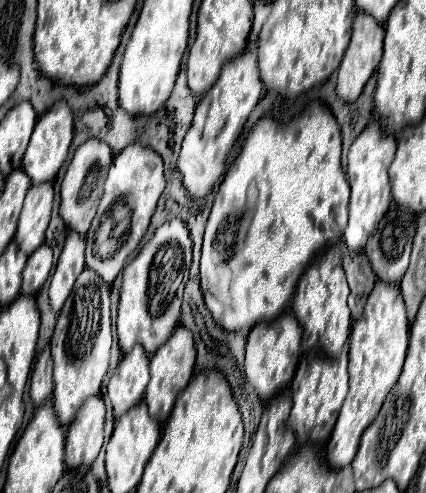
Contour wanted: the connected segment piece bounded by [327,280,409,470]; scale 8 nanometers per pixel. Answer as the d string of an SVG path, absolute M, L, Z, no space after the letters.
M375 282L373 292L365 304L361 320L353 324L349 336L349 394L339 412L333 434L327 442L327 464L335 470L349 466L359 450L359 440L365 428L375 420L389 390L399 380L409 340L409 322L405 316L403 296L399 286Z

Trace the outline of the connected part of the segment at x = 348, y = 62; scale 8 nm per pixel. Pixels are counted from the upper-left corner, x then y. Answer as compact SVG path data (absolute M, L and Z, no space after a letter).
M359 12L355 16L355 22L353 22L353 36L351 36L351 42L347 46L347 52L343 56L343 62L337 70L337 96L343 100L343 102L355 102L359 98L359 94L363 92L363 86L367 84L367 80L373 76L379 60L381 60L381 54L383 54L383 36L385 36L385 28L381 24L377 24L377 20L369 14L363 14Z

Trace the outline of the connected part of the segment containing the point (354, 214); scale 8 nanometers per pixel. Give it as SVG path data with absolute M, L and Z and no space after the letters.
M375 120L359 134L349 150L347 164L347 180L351 186L351 202L349 202L349 224L345 230L345 244L351 252L361 252L369 240L369 236L377 230L379 222L389 210L391 204L391 186L387 178L387 170L395 158L397 142L391 136L381 136L381 128L377 128Z

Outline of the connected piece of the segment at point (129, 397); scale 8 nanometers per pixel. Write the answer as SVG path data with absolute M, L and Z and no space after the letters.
M133 348L133 352L121 358L115 374L109 378L107 384L115 418L123 416L129 408L141 402L147 384L149 384L149 356L145 356L141 348Z

